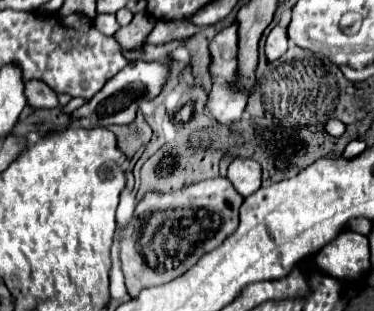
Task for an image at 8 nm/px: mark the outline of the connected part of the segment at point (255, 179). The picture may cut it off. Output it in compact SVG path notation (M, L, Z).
M235 159L229 165L227 179L233 183L237 193L249 197L261 187L261 167L251 159Z

